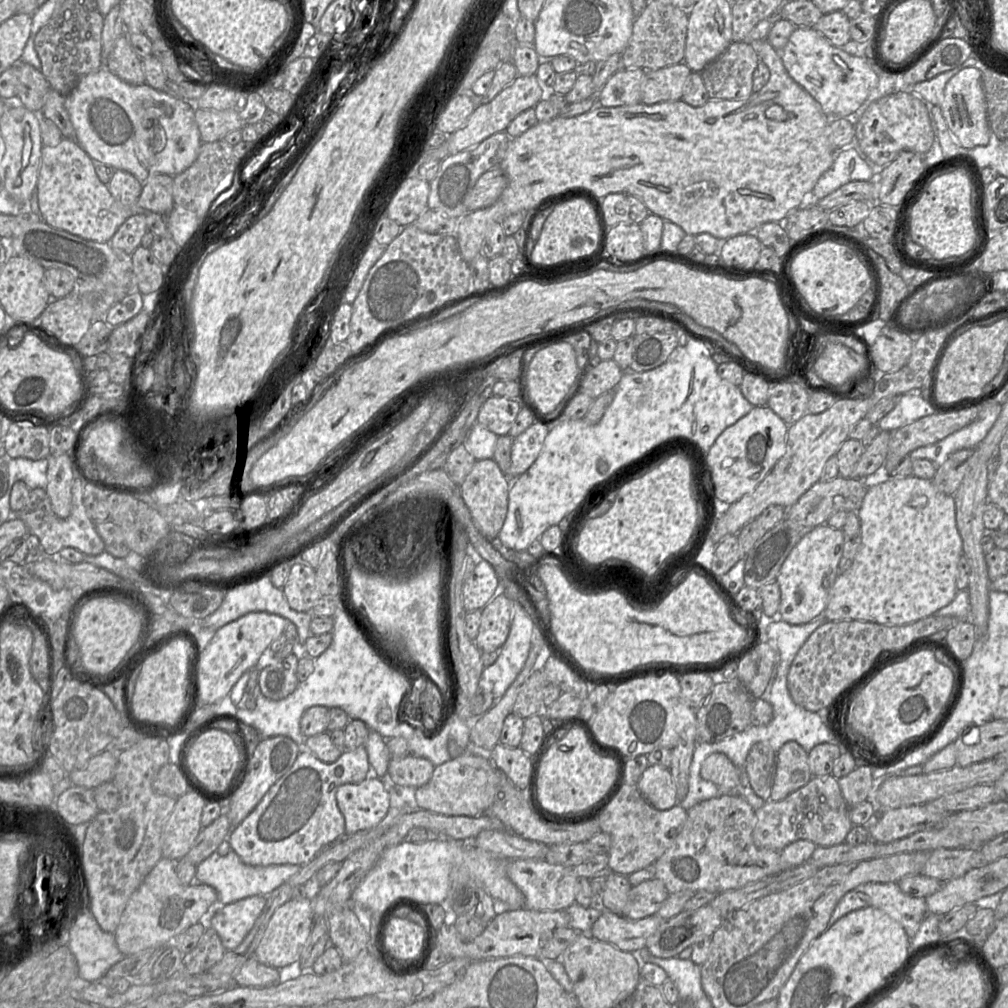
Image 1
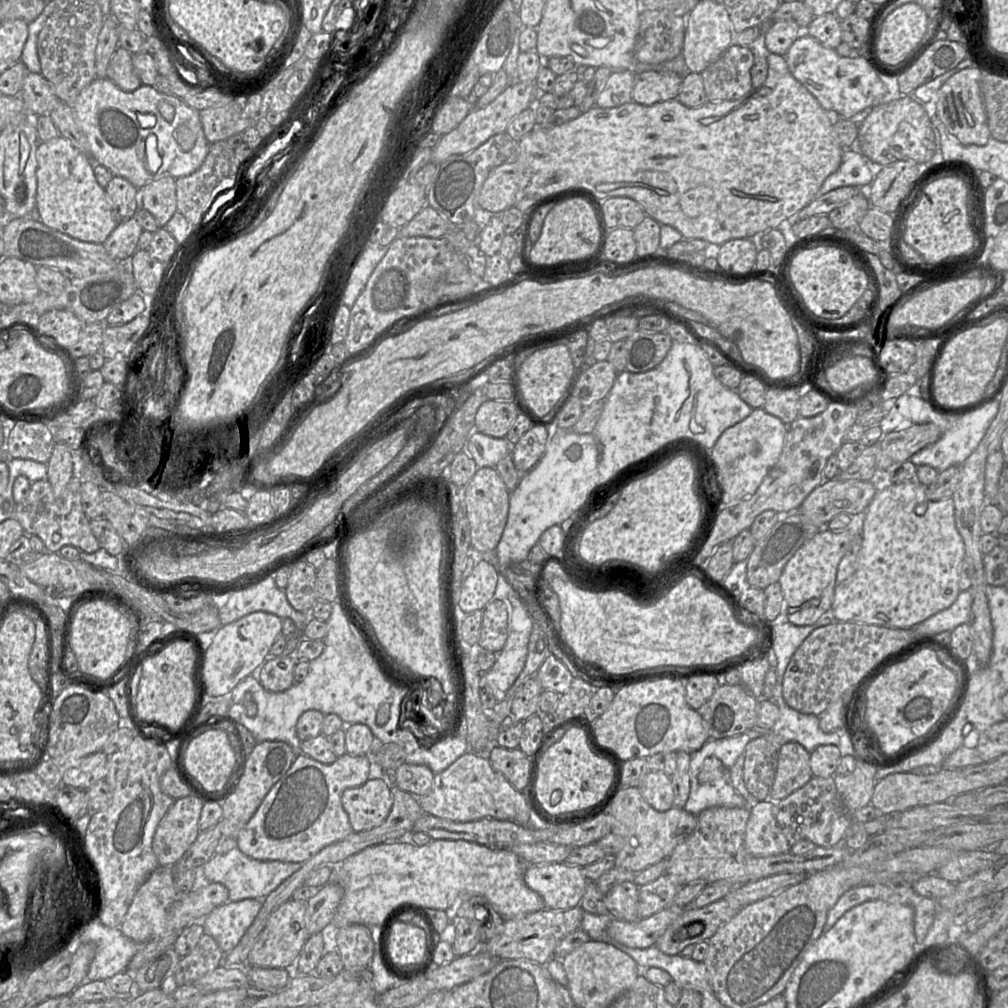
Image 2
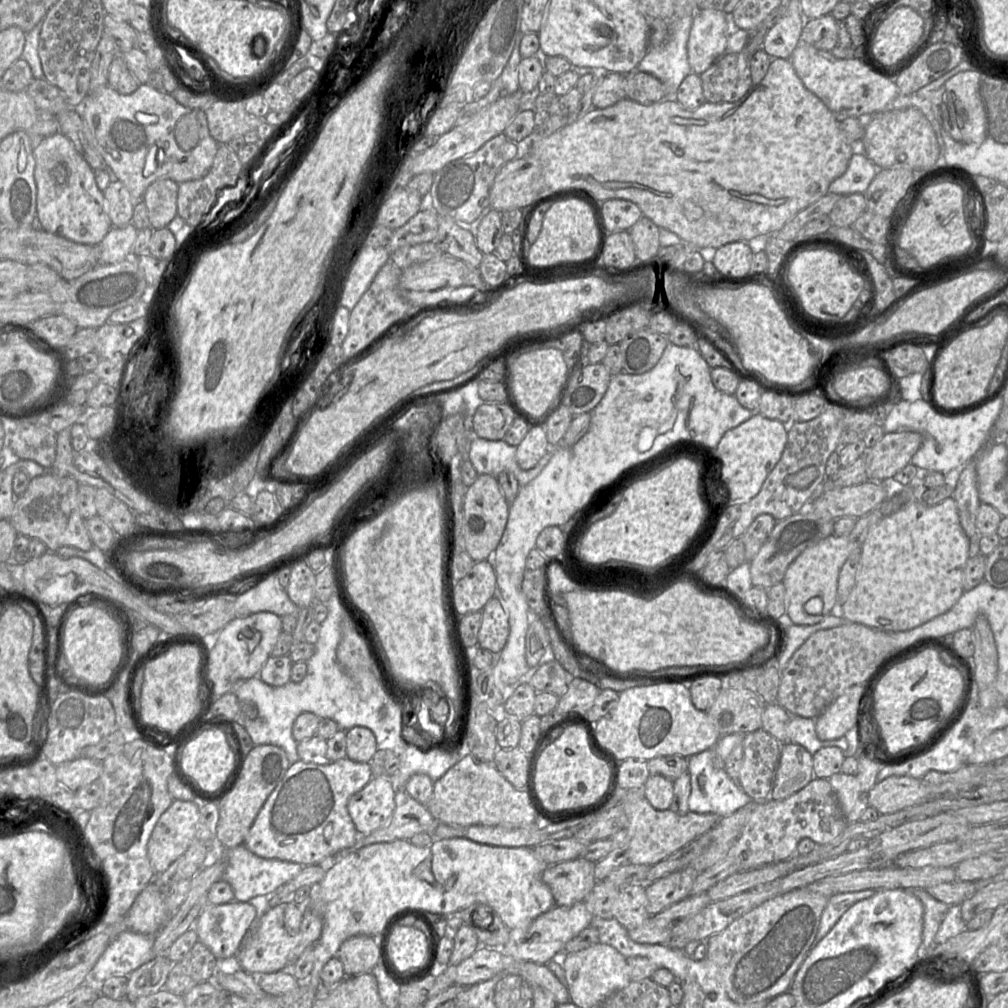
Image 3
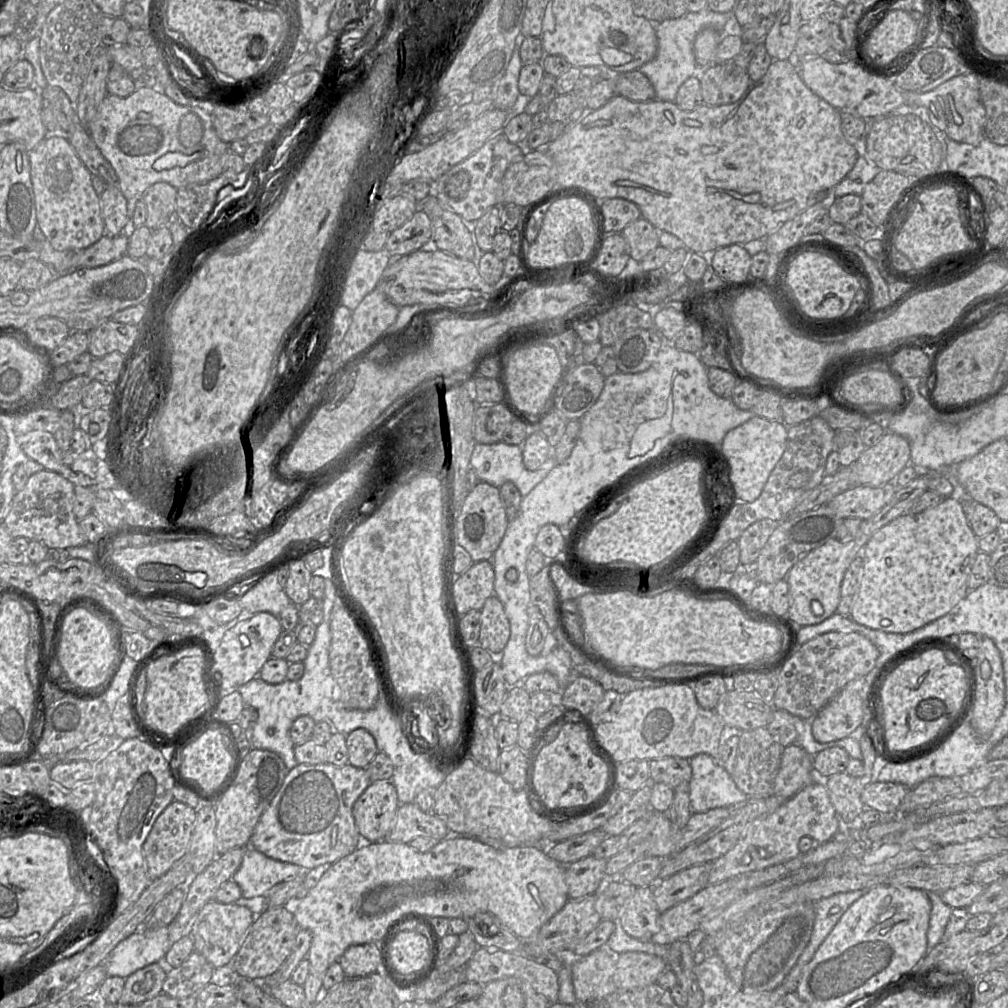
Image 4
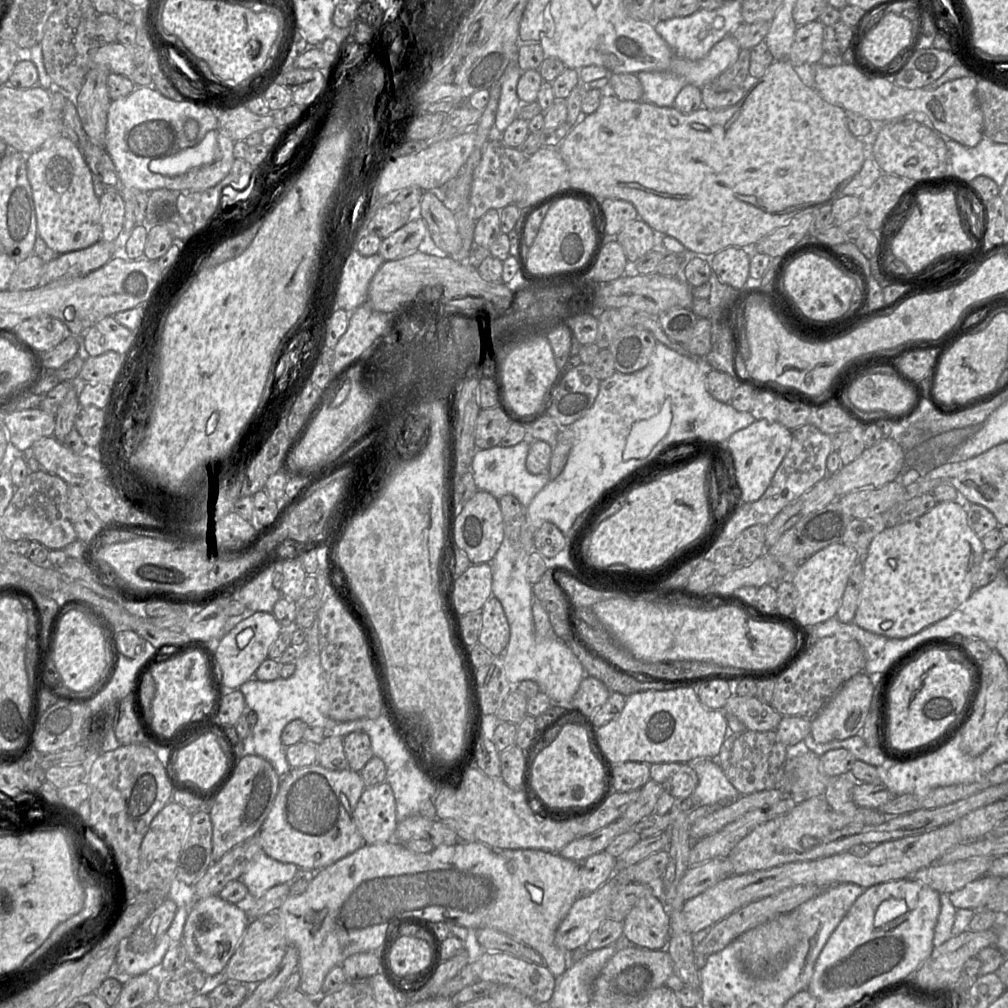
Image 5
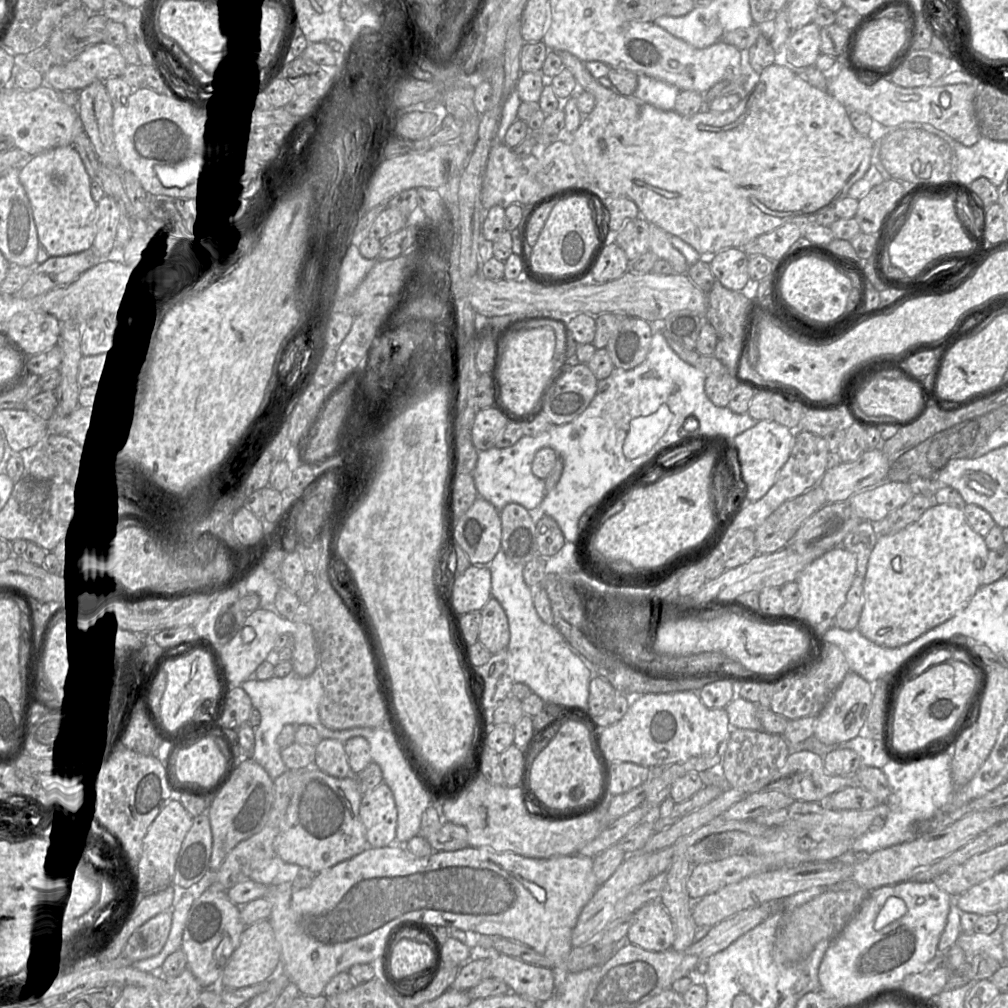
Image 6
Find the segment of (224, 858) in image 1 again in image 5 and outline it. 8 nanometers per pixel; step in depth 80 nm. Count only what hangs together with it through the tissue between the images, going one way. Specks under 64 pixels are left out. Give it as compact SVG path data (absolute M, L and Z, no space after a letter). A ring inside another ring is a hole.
M261 851L251 859L248 870L239 880L247 887L251 896L260 898L276 885L289 884L298 869L293 863L274 860Z

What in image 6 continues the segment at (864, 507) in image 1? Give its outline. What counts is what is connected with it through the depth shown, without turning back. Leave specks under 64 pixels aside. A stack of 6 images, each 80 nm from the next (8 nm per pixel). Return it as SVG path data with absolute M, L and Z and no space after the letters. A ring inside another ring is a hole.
M935 503L927 509L916 522L913 522L897 533L880 534L869 557L867 571L864 577L864 606L857 629L863 636L882 647L896 648L910 643L929 630L952 618L956 613L967 607L977 590L982 586L982 573L989 553L984 538L968 524L963 507L938 503Z

